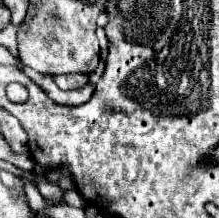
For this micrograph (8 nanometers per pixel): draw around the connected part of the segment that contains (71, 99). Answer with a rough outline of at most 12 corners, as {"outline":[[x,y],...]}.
{"outline":[[18,66],[36,84],[48,92],[58,104],[80,106],[86,104],[94,86],[82,86],[76,90],[60,90],[50,76],[42,76]]}

